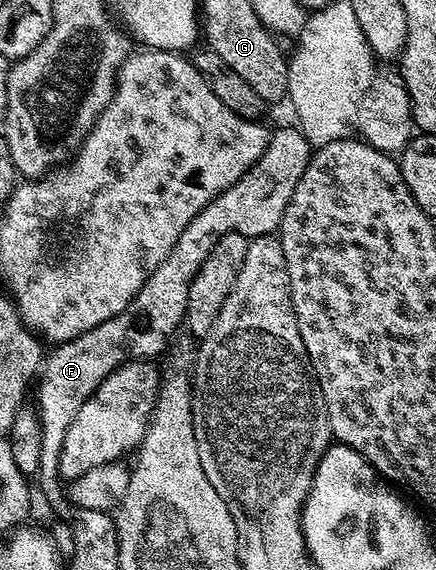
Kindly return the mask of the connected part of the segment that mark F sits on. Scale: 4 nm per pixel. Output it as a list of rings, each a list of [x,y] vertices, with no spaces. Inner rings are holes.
[[[298,127],[272,131],[261,158],[253,162],[250,172],[233,182],[229,190],[217,194],[217,198],[206,204],[193,222],[181,230],[177,242],[173,242],[173,250],[165,254],[165,262],[145,278],[145,286],[133,294],[133,302],[129,302],[121,314],[113,314],[109,322],[101,322],[101,326],[85,330],[85,334],[69,342],[54,345],[46,353],[37,376],[33,404],[39,413],[41,426],[41,466],[37,473],[39,492],[53,511],[66,513],[69,508],[64,481],[59,479],[59,463],[65,430],[69,430],[73,418],[77,418],[77,410],[85,406],[93,390],[97,390],[113,370],[128,360],[156,358],[163,351],[168,351],[167,339],[171,331],[185,321],[189,286],[193,286],[193,278],[197,278],[201,262],[209,258],[209,250],[217,246],[217,238],[225,238],[225,234],[234,232],[248,238],[278,233],[281,218],[285,218],[285,206],[289,206],[289,198],[293,198],[293,190],[297,190],[297,182],[301,182],[301,174],[305,174],[305,166],[309,166],[312,151],[307,135]]]

